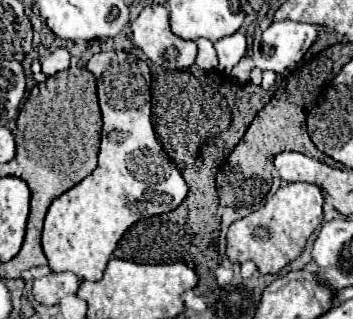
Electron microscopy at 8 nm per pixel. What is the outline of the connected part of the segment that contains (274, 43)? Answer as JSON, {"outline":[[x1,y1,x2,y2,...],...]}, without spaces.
{"outline":[[273,22,261,40,261,56,263,56,263,70,271,70,281,74,289,66,297,64,309,46,317,40,315,24,301,24,301,22]]}

